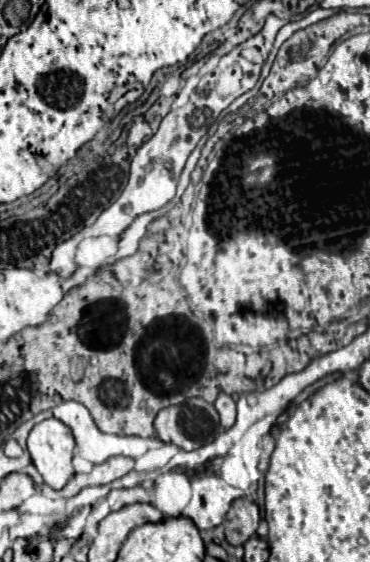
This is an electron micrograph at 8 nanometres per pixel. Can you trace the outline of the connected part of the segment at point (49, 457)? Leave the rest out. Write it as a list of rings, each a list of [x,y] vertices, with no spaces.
[[[45,419],[37,423],[27,437],[27,451],[49,487],[61,489],[71,479],[75,439],[61,421]]]

